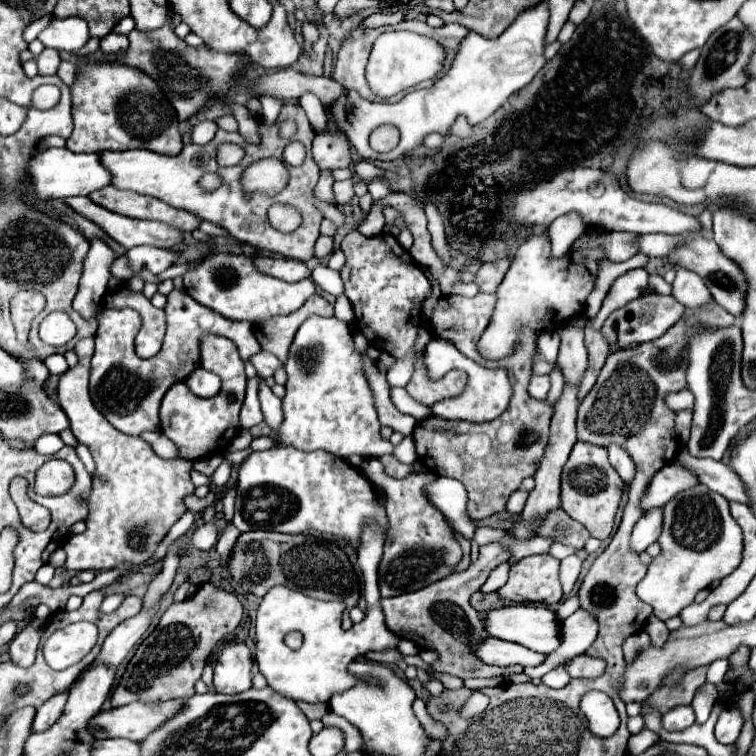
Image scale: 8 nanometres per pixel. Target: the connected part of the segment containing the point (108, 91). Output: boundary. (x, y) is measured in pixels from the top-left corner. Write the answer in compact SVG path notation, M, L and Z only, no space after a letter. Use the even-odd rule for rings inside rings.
M61 54L63 60L75 64L77 74L71 86L75 130L67 138L67 148L73 152L105 152L147 148L159 154L179 154L183 148L177 128L177 114L163 96L159 84L139 68L119 62L91 62L85 56ZM139 130L161 130L161 134L141 140Z

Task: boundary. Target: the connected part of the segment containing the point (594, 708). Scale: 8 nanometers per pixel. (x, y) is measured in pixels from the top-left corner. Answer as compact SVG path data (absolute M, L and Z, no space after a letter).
M596 690L586 693L579 706L593 734L609 737L619 728L619 714L613 700L605 693Z

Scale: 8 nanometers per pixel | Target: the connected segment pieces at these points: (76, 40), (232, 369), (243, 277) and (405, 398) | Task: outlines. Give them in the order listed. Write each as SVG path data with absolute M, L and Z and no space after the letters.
M55 18L39 34L39 40L45 44L45 48L63 52L77 52L87 44L89 38L89 28L83 18Z
M205 334L199 342L201 366L209 372L217 372L221 378L221 390L213 398L194 395L184 381L173 384L161 402L161 432L177 446L179 456L185 460L197 460L215 454L227 446L227 442L239 434L239 410L245 398L245 370L237 348L231 340L215 334Z
M215 254L201 258L197 270L185 274L185 290L199 304L215 310L229 320L247 320L251 324L265 322L273 316L291 314L299 310L307 299L315 294L315 282L310 279L283 282L267 274L259 274L247 256Z
M391 386L391 402L395 404L395 408L397 408L399 412L409 414L409 416L413 416L415 420L419 420L419 418L429 418L429 416L431 416L431 408L415 402L415 400L411 400L405 388L393 388L393 386Z

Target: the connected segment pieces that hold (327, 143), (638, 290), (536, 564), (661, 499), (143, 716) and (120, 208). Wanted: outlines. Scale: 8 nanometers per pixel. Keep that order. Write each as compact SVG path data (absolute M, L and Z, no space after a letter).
M333 126L331 130L317 132L313 140L313 158L321 170L349 168L353 164L353 156L349 150L349 140L343 134L343 130Z
M645 268L629 270L623 276L619 276L611 286L609 296L605 298L601 312L591 320L592 328L600 330L607 314L611 314L611 310L617 310L619 306L625 306L627 302L639 298L645 292L647 284L649 284L649 274Z
M549 554L527 556L511 566L509 580L497 590L501 598L521 602L557 604L563 596L559 584L559 560Z
M677 462L663 466L663 470L659 470L655 478L651 478L641 498L641 512L647 512L651 508L663 508L675 494L695 484L697 484L697 478Z
M183 700L167 702L133 702L121 708L99 712L91 720L95 738L127 738L133 742L145 740L153 730L163 726L183 708Z
M105 186L103 190L95 190L95 194L91 194L89 198L111 212L127 214L129 218L171 222L173 226L179 226L179 230L183 232L193 232L201 224L201 218L195 214L189 214L187 210L177 210L159 198L119 190L115 186Z

